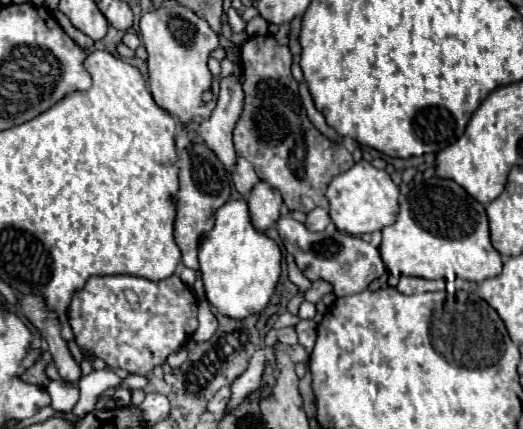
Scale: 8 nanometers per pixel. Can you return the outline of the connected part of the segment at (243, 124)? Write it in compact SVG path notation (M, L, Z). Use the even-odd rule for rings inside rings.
M272 35L250 37L242 45L242 61L244 111L234 125L238 157L252 163L258 181L276 189L290 211L310 213L316 207L328 209L326 183L354 165L352 155L342 145L334 147L308 119L298 95L298 83L290 73L292 53L288 47L276 45Z

